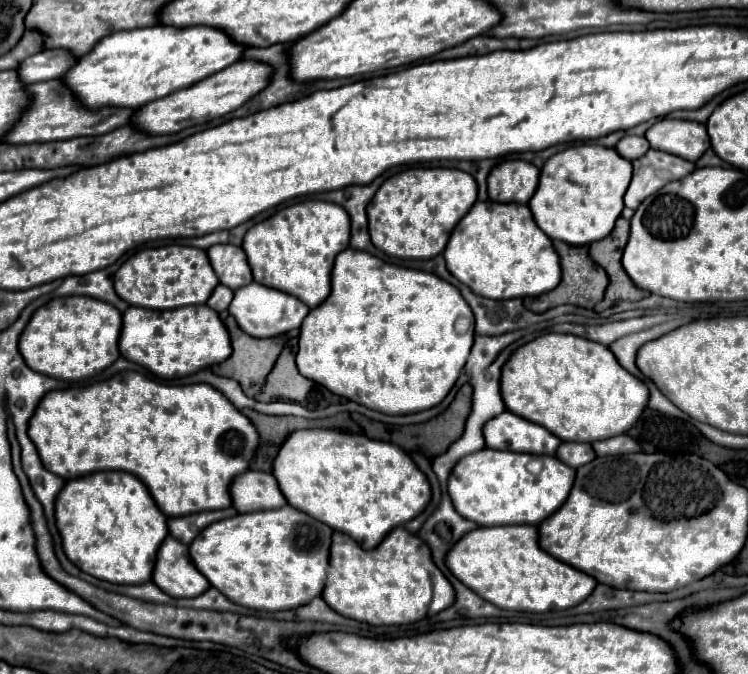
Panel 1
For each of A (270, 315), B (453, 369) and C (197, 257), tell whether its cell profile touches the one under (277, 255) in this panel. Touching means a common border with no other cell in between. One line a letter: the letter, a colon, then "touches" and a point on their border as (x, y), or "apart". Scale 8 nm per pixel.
A: touches (283, 292)
B: touches (330, 278)
C: apart

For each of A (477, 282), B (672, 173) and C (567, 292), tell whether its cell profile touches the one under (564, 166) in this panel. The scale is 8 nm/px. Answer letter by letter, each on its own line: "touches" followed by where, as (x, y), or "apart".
A: touches (537, 224)
B: touches (629, 184)
C: touches (568, 243)

